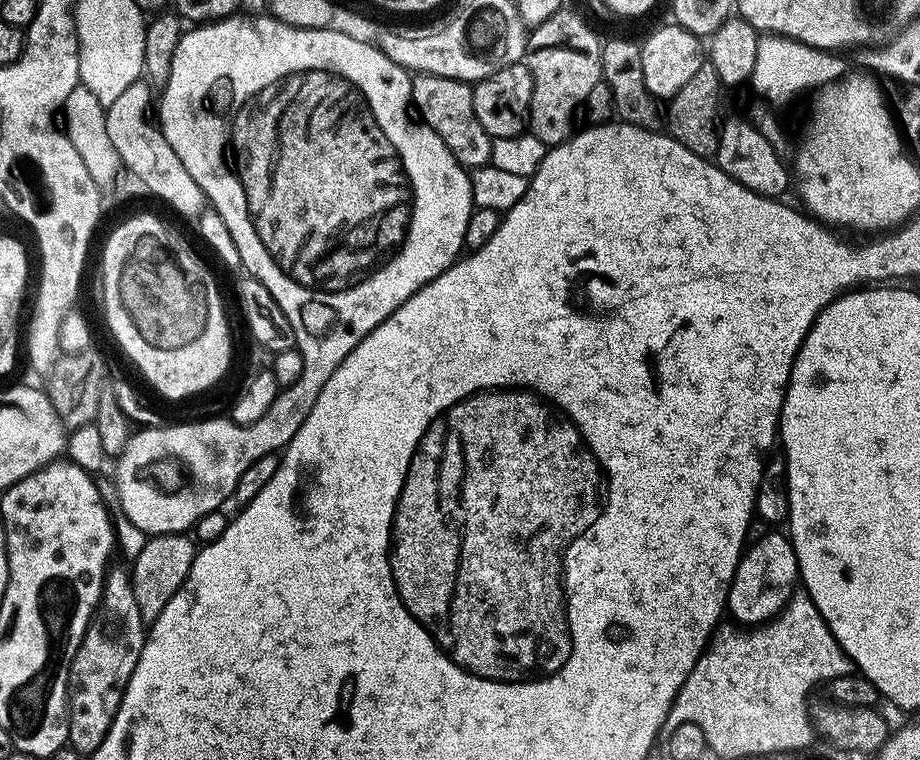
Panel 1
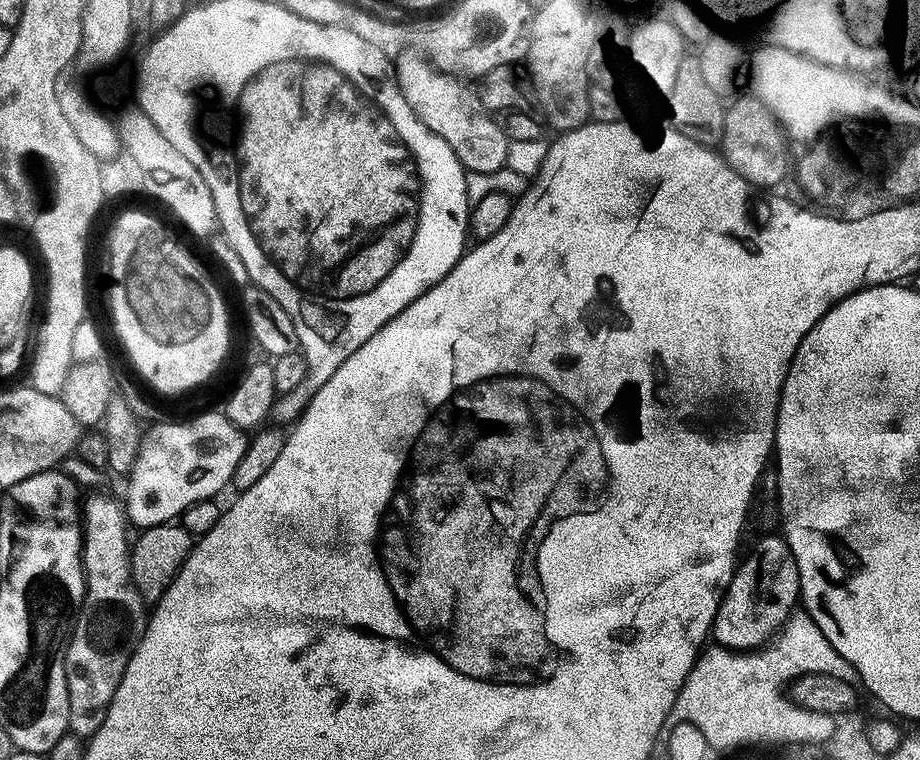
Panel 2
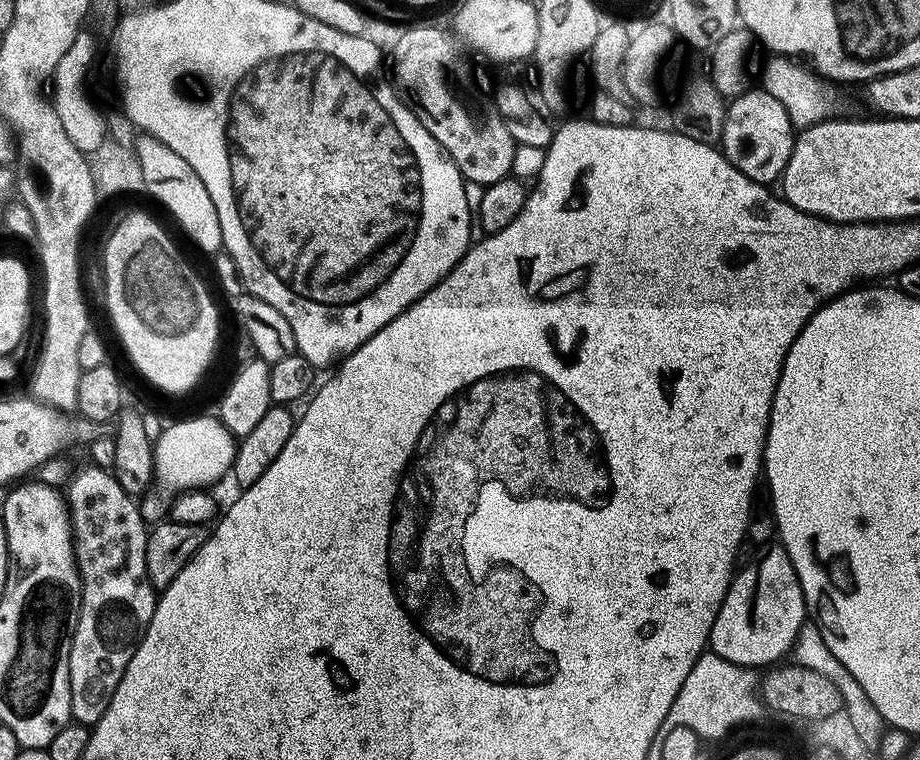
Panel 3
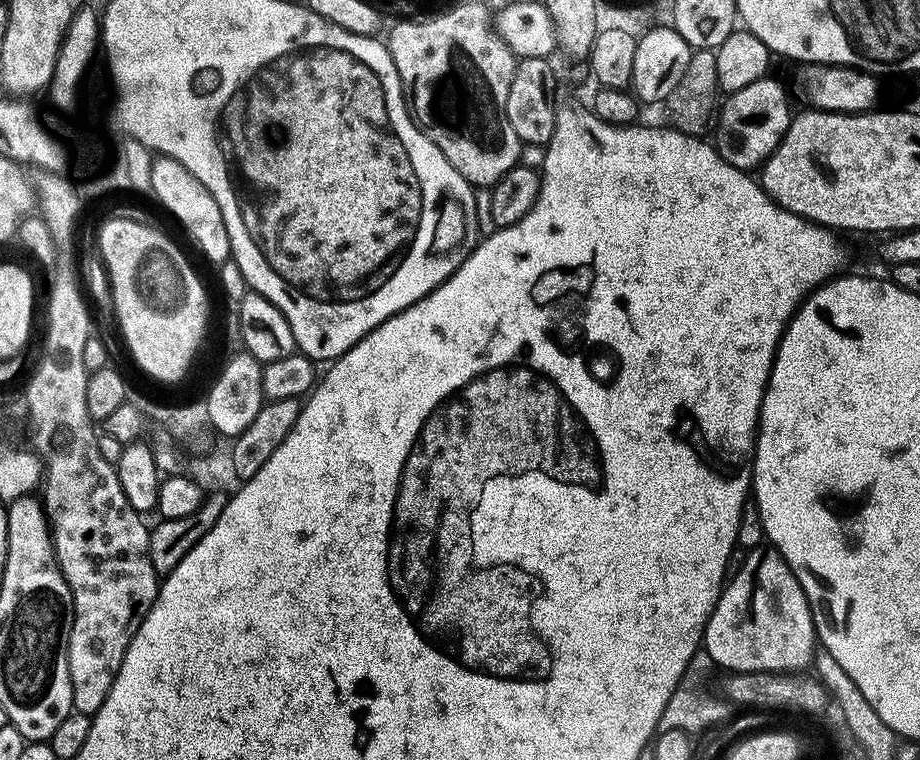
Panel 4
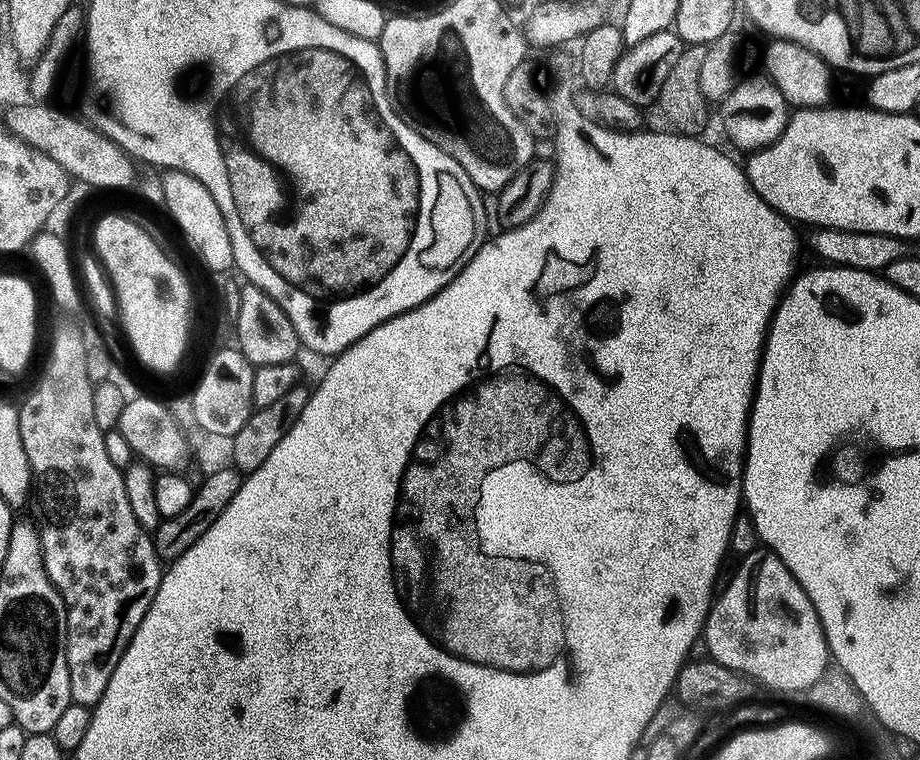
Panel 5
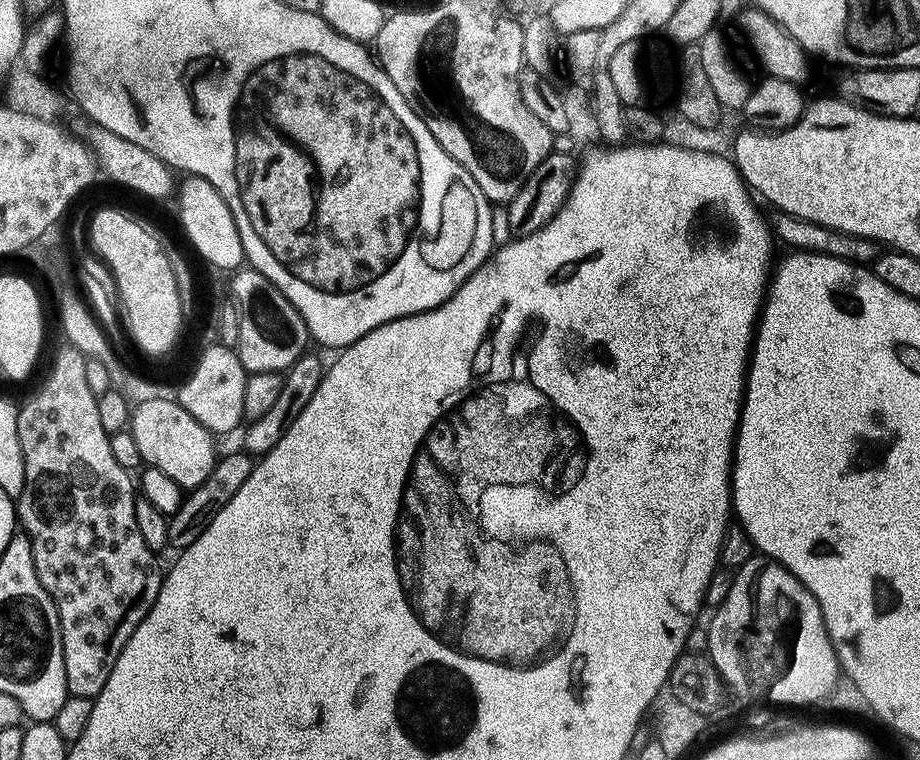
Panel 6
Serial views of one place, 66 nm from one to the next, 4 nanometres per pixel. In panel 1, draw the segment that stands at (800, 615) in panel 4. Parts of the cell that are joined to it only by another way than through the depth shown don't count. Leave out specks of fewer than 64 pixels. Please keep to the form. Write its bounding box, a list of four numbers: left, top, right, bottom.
[727,530,800,626]

